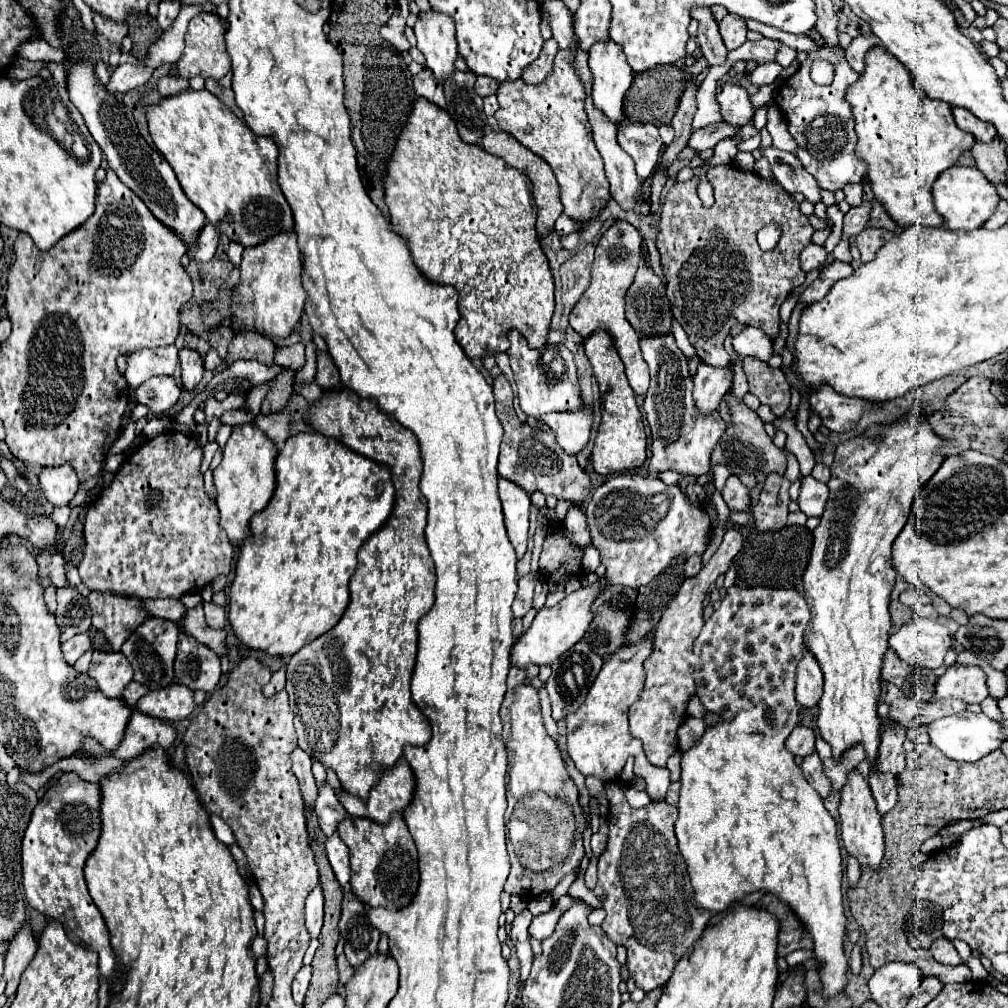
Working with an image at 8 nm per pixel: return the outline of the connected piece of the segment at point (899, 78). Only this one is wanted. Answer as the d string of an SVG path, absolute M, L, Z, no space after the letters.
M874 48L866 54L866 70L856 84L850 86L846 100L852 104L856 120L856 154L866 162L868 182L888 216L900 226L914 224L942 226L942 216L932 202L932 184L950 166L954 166L964 150L976 142L972 134L958 130L950 106L926 98L906 70L890 52Z

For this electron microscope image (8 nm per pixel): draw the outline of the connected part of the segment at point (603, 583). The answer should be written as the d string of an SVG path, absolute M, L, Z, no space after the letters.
M598 578L594 584L590 586L582 586L580 590L568 594L562 602L558 602L556 606L552 608L542 608L530 630L514 644L512 652L510 652L510 660L514 666L522 668L526 664L552 664L554 660L558 660L568 648L572 648L582 636L584 632L588 630L594 614L592 614L592 602L602 594L602 590L608 586L608 580L606 578Z

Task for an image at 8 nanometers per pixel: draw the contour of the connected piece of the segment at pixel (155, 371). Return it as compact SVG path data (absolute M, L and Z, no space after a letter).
M174 344L162 348L144 348L128 356L124 378L130 388L146 382L152 376L172 376L178 364L178 348Z

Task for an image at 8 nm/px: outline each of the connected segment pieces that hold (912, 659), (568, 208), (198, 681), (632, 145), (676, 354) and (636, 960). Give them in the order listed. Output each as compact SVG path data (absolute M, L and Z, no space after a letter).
M912 618L888 640L890 648L910 666L938 668L944 662L952 638L946 626L928 618Z
M560 50L554 60L554 72L546 82L528 86L524 82L504 82L498 90L500 108L494 114L498 126L512 134L522 146L544 158L558 184L564 214L580 224L580 230L590 226L610 200L608 178L604 162L590 138L590 124L584 114L584 90L582 82L572 68L574 50Z
M180 632L178 654L174 662L176 682L188 686L190 690L212 692L220 682L220 658L210 652L208 646L190 638L190 634Z
M624 120L618 124L616 140L620 148L628 152L636 162L638 178L646 180L658 166L660 152L662 152L662 140L658 128L652 124Z
M672 334L666 338L642 338L640 350L650 374L650 388L642 406L652 432L652 458L648 466L650 472L674 470L692 476L710 472L710 454L726 424L720 424L718 414L698 414L692 402L692 376L688 374L688 360L676 346Z
M614 780L614 782L606 782L606 784L604 784L606 798L608 798L608 802L610 802L610 814L608 814L610 834L608 834L606 850L604 850L602 856L598 858L598 886L594 888L594 894L596 894L598 898L604 896L604 900L602 900L602 906L604 906L604 910L606 910L606 918L604 918L604 922L602 922L604 934L606 934L614 944L622 944L622 946L626 948L626 954L628 954L626 966L628 966L628 972L630 972L632 980L636 982L638 988L642 988L644 992L650 992L650 990L660 988L660 986L666 984L666 980L668 980L670 974L672 974L674 962L700 938L704 926L706 926L708 920L712 918L712 912L698 908L698 904L696 904L696 900L694 900L694 892L692 892L692 884L690 884L690 878L688 878L688 872L686 872L686 864L684 864L684 858L682 858L682 854L680 854L680 850L678 850L676 836L674 836L674 822L676 822L676 816L678 816L676 806L670 806L670 804L666 804L664 800L660 800L660 802L654 802L654 800L652 800L652 802L650 802L648 806L644 806L644 808L630 808L628 802L626 802L626 798L624 798L624 788L626 788L626 784L620 782L620 780Z

